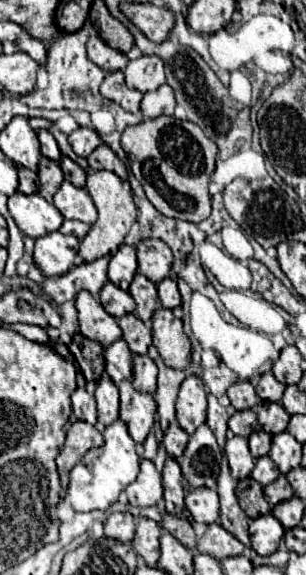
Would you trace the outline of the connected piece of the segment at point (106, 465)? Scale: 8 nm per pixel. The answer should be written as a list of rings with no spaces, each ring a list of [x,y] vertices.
[[[122,421],[104,429],[104,445],[90,449],[82,461],[70,471],[70,487],[66,497],[70,499],[74,511],[108,511],[116,501],[122,489],[136,479],[140,457],[136,453],[136,443],[128,435],[128,429]]]

